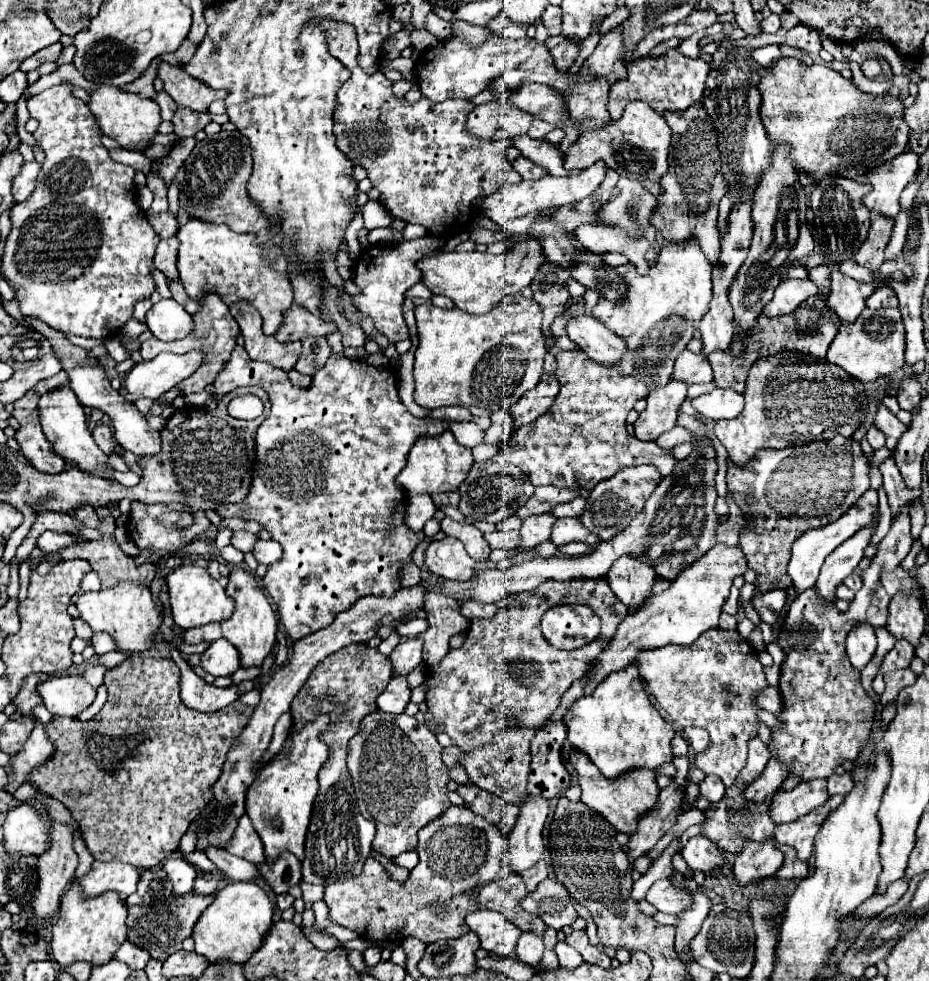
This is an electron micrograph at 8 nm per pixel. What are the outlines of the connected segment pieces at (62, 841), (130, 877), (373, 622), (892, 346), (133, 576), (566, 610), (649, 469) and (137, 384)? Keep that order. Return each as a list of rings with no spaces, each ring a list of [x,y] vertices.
[[[53,820],[51,842],[53,842],[51,850],[39,856],[39,886],[37,886],[35,898],[31,902],[35,916],[43,918],[43,920],[49,920],[59,910],[61,896],[67,890],[67,886],[71,884],[71,880],[75,878],[75,868],[77,868],[77,854],[73,850],[73,830],[69,826]]]
[[[95,860],[91,872],[87,872],[85,876],[79,876],[75,880],[81,886],[83,898],[93,898],[99,894],[117,892],[119,898],[125,902],[125,898],[137,890],[139,872],[141,872],[139,868],[123,864],[123,862]]]
[[[417,584],[413,588],[401,588],[389,600],[387,598],[373,598],[373,596],[359,598],[349,610],[337,614],[337,618],[335,618],[335,622],[331,626],[327,626],[325,630],[319,630],[317,634],[309,634],[307,638],[301,638],[301,640],[297,640],[293,644],[293,656],[291,656],[289,664],[285,664],[281,670],[277,670],[269,678],[269,682],[263,686],[261,702],[255,708],[251,722],[247,724],[247,728],[243,730],[243,734],[235,742],[233,750],[229,752],[227,762],[225,762],[225,770],[223,770],[219,782],[213,786],[213,794],[215,794],[213,802],[209,802],[209,806],[205,810],[201,810],[201,814],[197,818],[199,820],[197,850],[205,850],[205,846],[209,846],[209,844],[225,848],[225,844],[231,840],[239,816],[245,814],[247,788],[255,780],[255,776],[253,776],[253,760],[259,760],[265,754],[265,750],[269,748],[275,722],[279,720],[279,716],[283,712],[289,710],[295,694],[301,690],[301,686],[305,684],[305,680],[309,678],[313,668],[323,658],[327,658],[329,654],[333,654],[333,652],[337,652],[337,650],[341,650],[341,648],[345,648],[349,644],[369,640],[369,638],[373,638],[377,634],[377,630],[381,626],[393,624],[395,620],[407,616],[411,610],[423,608],[423,600],[425,600],[425,586],[421,586],[421,584]]]
[[[865,308],[857,322],[843,322],[827,350],[825,360],[843,368],[849,376],[857,378],[859,382],[873,382],[879,376],[897,372],[905,364],[905,330],[899,308]]]
[[[111,514],[99,518],[101,524],[99,524],[99,532],[101,532],[101,538],[99,540],[87,540],[87,542],[81,542],[81,544],[71,544],[67,548],[61,548],[59,550],[59,560],[67,560],[71,556],[75,558],[85,558],[85,560],[91,560],[91,566],[93,570],[99,574],[99,580],[101,580],[101,588],[111,588],[119,582],[135,582],[135,584],[143,584],[143,586],[151,586],[151,580],[155,576],[155,566],[145,562],[145,564],[135,564],[133,558],[129,558],[127,554],[123,554],[123,550],[119,548],[119,544],[115,542],[113,538],[113,532],[115,532],[115,518]]]
[[[589,606],[549,608],[541,618],[541,630],[549,644],[561,650],[575,650],[593,642],[601,620]]]
[[[645,464],[645,466],[635,466],[617,472],[613,478],[599,482],[585,504],[585,510],[579,516],[579,522],[593,534],[597,534],[603,542],[611,540],[617,532],[625,530],[627,524],[641,512],[641,506],[645,500],[651,496],[651,492],[657,488],[657,482],[661,480],[661,474],[655,470],[655,466]]]
[[[191,350],[189,354],[171,354],[161,352],[157,358],[149,362],[141,362],[133,366],[133,370],[125,376],[125,392],[131,402],[139,398],[159,398],[163,392],[177,386],[181,380],[191,376],[201,366],[201,352]]]

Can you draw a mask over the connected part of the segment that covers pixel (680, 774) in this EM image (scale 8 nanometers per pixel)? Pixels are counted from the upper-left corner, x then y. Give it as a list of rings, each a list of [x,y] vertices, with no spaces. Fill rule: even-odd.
[[[677,756],[677,758],[673,760],[673,764],[677,766],[675,782],[679,782],[679,784],[685,788],[685,786],[687,786],[685,778],[687,778],[687,774],[689,774],[689,758],[687,758],[687,756]]]

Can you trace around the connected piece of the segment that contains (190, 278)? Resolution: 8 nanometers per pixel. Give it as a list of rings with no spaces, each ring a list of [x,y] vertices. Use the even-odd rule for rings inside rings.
[[[189,220],[177,232],[179,238],[179,280],[185,292],[195,302],[201,300],[205,292],[219,294],[227,306],[235,302],[251,302],[261,318],[263,332],[275,336],[283,324],[283,314],[291,308],[293,290],[285,274],[285,260],[277,264],[267,264],[263,260],[263,248],[255,246],[255,234],[237,234],[229,226],[217,226],[201,220]]]

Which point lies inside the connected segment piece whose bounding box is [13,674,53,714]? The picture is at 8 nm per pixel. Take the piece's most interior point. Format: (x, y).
(27, 700)

